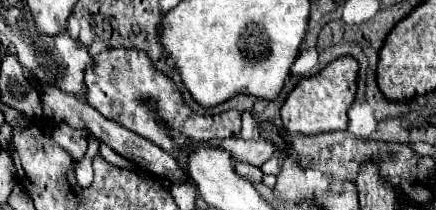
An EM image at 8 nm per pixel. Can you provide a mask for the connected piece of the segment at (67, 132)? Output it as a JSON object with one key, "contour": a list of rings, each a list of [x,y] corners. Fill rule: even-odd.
{"contour":[[[59,123],[53,137],[55,137],[57,145],[67,149],[71,153],[71,157],[75,157],[75,161],[81,161],[81,157],[87,151],[87,137],[89,137],[87,129],[75,129],[67,123]]]}

